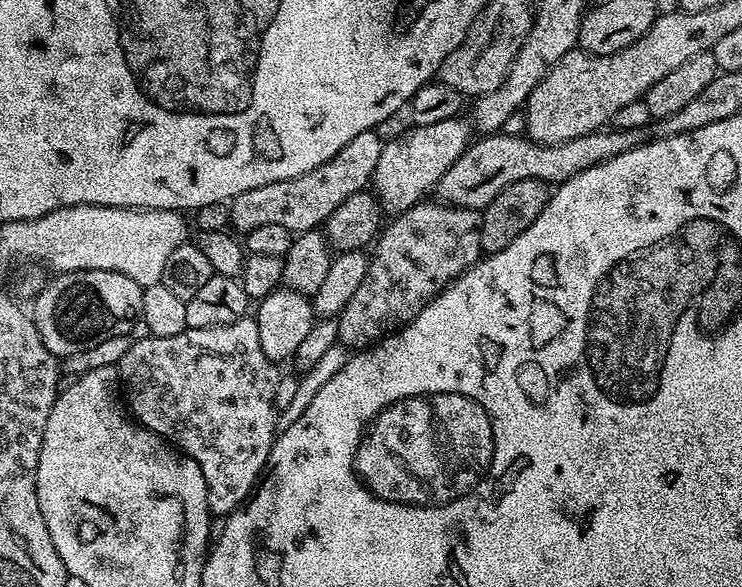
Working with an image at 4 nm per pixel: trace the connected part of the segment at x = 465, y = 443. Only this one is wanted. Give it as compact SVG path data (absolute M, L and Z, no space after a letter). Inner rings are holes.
M432 388L432 392L404 392L404 396L396 396L396 400L388 400L388 404L380 404L364 424L360 424L360 436L356 436L356 444L352 444L352 480L372 496L372 500L380 500L380 504L388 504L388 508L452 508L452 504L460 504L460 500L468 500L468 496L476 496L488 480L492 480L492 468L496 468L496 420L492 420L492 412L488 412L488 404L480 400L480 396L468 396L468 392L452 392L452 388Z

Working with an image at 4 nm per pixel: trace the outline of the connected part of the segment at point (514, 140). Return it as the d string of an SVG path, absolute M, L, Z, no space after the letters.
M643 128L601 130L561 144L536 144L524 136L484 134L473 139L468 149L456 159L454 166L442 174L434 192L440 195L437 197L445 204L483 210L487 204L494 202L494 198L498 198L498 194L502 194L502 190L506 190L506 186L510 186L510 182L534 178L543 180L549 186L559 186L590 166L598 166L618 154L626 154L626 150L634 150L645 140L646 132Z

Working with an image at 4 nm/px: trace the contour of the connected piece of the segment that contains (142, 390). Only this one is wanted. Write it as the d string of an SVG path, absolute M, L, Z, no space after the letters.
M251 315L226 326L187 327L182 334L174 334L170 338L147 334L141 337L141 340L133 339L130 350L126 350L126 358L122 358L118 365L127 407L144 427L198 462L208 487L209 513L216 518L227 517L252 495L268 467L268 455L278 435L275 386L282 375L281 369L276 369L279 367L274 361L262 354L258 326Z

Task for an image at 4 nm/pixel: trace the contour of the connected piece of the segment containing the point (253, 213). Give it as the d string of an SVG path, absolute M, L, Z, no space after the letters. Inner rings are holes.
M374 130L357 134L342 146L342 150L338 150L338 154L334 154L334 158L322 162L322 166L306 174L298 174L298 178L254 186L254 190L238 194L230 204L231 227L240 234L254 230L254 226L267 225L286 226L286 230L293 234L319 229L330 214L350 198L350 194L358 194L371 185L374 166L378 166L384 145Z

